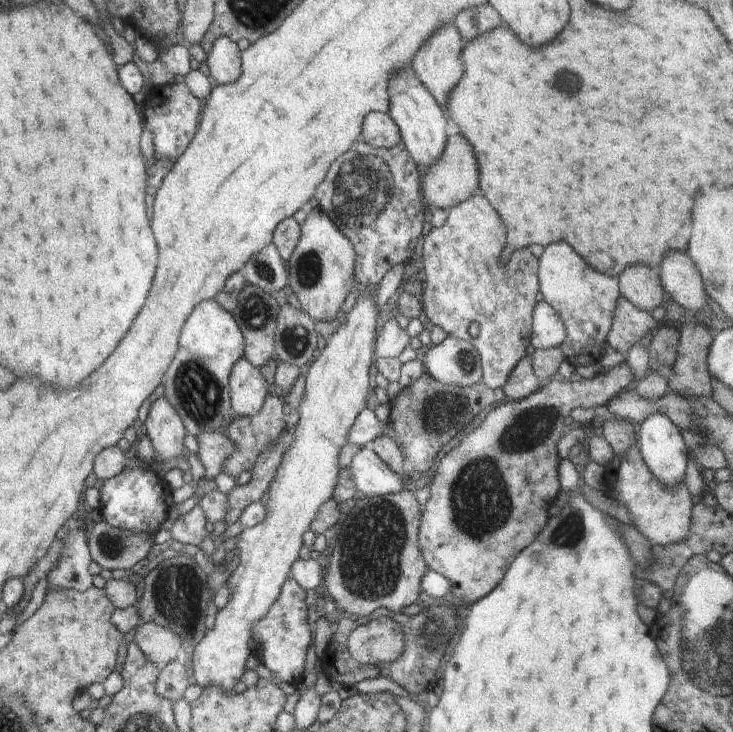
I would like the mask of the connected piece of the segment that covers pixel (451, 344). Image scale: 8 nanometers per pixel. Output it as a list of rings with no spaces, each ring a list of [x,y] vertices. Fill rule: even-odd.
[[[448,335],[437,346],[425,350],[422,358],[426,371],[442,384],[456,384],[456,386],[474,386],[483,382],[481,356],[471,342],[460,339],[458,336]]]

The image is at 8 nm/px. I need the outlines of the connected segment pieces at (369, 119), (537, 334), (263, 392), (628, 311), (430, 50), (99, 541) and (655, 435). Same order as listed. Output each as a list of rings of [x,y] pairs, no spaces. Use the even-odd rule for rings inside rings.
[[[369,112],[364,118],[361,138],[374,148],[389,149],[401,141],[401,134],[388,113]]]
[[[546,301],[535,304],[530,343],[537,350],[559,347],[566,338],[566,326],[558,312]]]
[[[240,358],[229,376],[229,393],[233,415],[254,416],[263,408],[269,394],[269,370],[252,366]]]
[[[620,296],[607,334],[607,342],[618,352],[629,352],[634,345],[652,335],[659,324],[650,312]]]
[[[448,22],[446,26],[438,28],[432,36],[426,38],[426,44],[422,44],[418,48],[418,52],[414,54],[414,60],[411,68],[416,72],[416,78],[428,88],[428,92],[434,96],[434,100],[438,102],[442,108],[446,107],[448,96],[452,92],[452,88],[460,82],[464,72],[464,64],[462,64],[462,50],[464,50],[466,42],[460,36],[460,32],[453,22]]]
[[[100,519],[87,539],[91,561],[110,571],[129,570],[155,548],[155,534],[114,527]]]
[[[662,412],[651,414],[644,420],[638,430],[638,448],[640,454],[644,458],[646,468],[650,470],[650,474],[658,480],[660,486],[664,488],[672,488],[678,482],[682,482],[685,478],[685,472],[689,460],[689,453],[687,452],[686,444],[680,429]]]

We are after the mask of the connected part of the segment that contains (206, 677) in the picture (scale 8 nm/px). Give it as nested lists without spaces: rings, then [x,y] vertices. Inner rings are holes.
[[[361,292],[354,302],[352,310],[346,314],[346,321],[330,335],[320,356],[310,363],[305,378],[305,393],[298,408],[299,420],[296,424],[294,440],[284,454],[282,463],[276,472],[267,495],[266,518],[254,527],[245,528],[236,536],[237,547],[234,551],[236,562],[232,567],[232,575],[228,584],[231,588],[228,604],[218,610],[216,623],[212,630],[207,630],[205,636],[194,648],[192,668],[194,678],[202,688],[215,685],[222,691],[234,692],[233,686],[246,671],[246,661],[253,652],[248,648],[251,634],[251,624],[266,615],[270,606],[280,595],[281,587],[291,576],[292,564],[299,558],[299,550],[303,544],[303,534],[309,530],[313,519],[317,516],[319,507],[332,500],[334,486],[338,473],[338,455],[348,444],[348,432],[356,420],[356,416],[367,408],[368,388],[370,387],[370,368],[376,362],[376,318],[379,307],[376,306],[374,292]]]

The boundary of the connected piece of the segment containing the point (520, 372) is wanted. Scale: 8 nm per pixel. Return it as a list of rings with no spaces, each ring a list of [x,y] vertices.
[[[525,356],[516,364],[514,370],[510,372],[506,384],[504,384],[504,394],[512,400],[522,400],[536,392],[543,382],[534,374],[532,368],[532,358]]]

